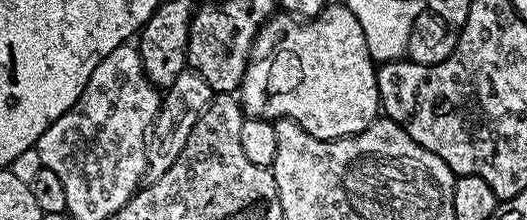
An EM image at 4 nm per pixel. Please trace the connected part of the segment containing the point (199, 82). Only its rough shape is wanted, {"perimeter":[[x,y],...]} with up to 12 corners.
{"perimeter":[[188,67],[164,90],[145,142],[145,185],[179,159],[213,102]]}

